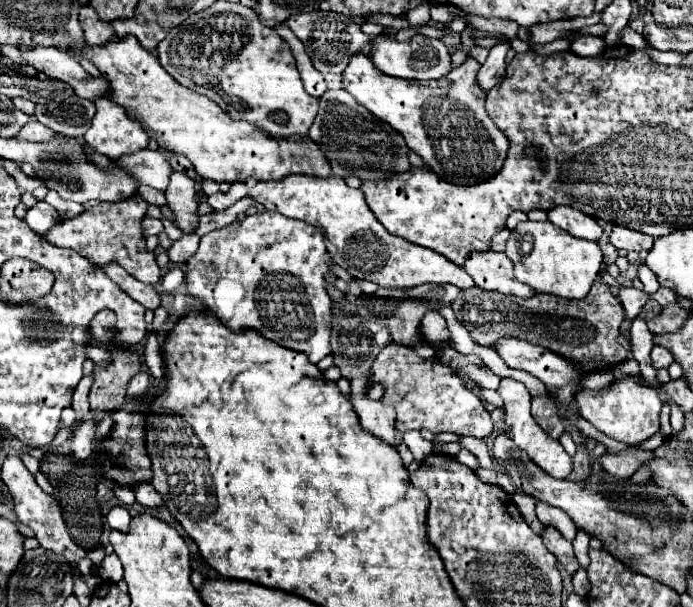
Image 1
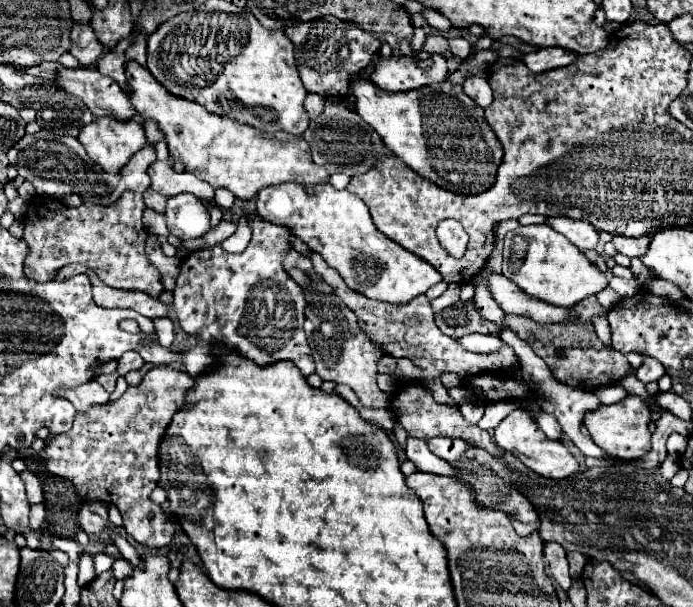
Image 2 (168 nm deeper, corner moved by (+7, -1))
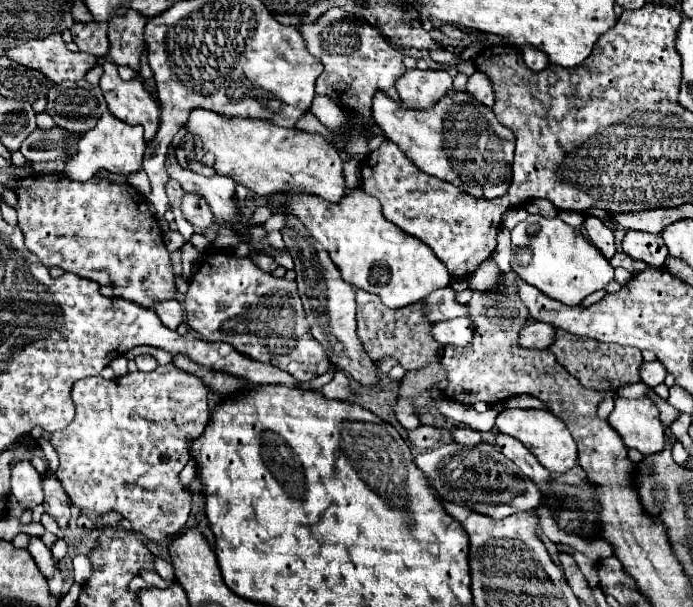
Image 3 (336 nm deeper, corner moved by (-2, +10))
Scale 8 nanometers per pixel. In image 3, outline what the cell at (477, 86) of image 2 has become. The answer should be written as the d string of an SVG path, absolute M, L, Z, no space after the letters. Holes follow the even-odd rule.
M477 70L473 76L469 76L467 92L471 92L481 104L493 106L493 100L495 100L493 82L489 80L489 76L485 76L485 72L479 72L479 70Z

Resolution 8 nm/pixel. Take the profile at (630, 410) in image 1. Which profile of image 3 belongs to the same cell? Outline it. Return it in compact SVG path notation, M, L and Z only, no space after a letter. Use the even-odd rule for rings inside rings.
M615 398L609 424L627 448L637 448L645 456L663 450L665 428L659 420L659 408L649 398Z

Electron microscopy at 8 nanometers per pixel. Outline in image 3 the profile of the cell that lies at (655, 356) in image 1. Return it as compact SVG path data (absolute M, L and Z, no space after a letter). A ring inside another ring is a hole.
M655 360L655 362L643 362L641 364L641 382L645 382L647 386L657 386L657 384L661 384L663 380L665 380L665 366L659 362L659 360Z

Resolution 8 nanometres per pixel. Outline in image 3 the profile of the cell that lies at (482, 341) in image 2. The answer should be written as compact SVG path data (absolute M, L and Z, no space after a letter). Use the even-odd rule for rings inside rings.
M457 318L457 320L445 320L433 324L433 338L441 344L451 346L465 346L473 340L475 326L471 318Z

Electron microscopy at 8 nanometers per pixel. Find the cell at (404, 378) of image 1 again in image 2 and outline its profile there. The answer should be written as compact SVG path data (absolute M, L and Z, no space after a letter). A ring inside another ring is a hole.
M414 383L414 387L410 385L408 389L402 389L402 391L392 399L392 413L394 413L396 421L408 431L410 437L424 439L424 441L428 441L428 439L432 439L432 437L440 437L440 435L442 435L442 437L458 437L458 439L464 439L464 441L470 443L470 445L476 445L476 447L488 451L492 457L502 457L502 449L494 443L494 439L492 439L486 431L482 431L480 427L468 423L468 421L460 415L458 407L438 405L438 403L432 399L430 391L426 391L426 389L422 387L422 383Z

